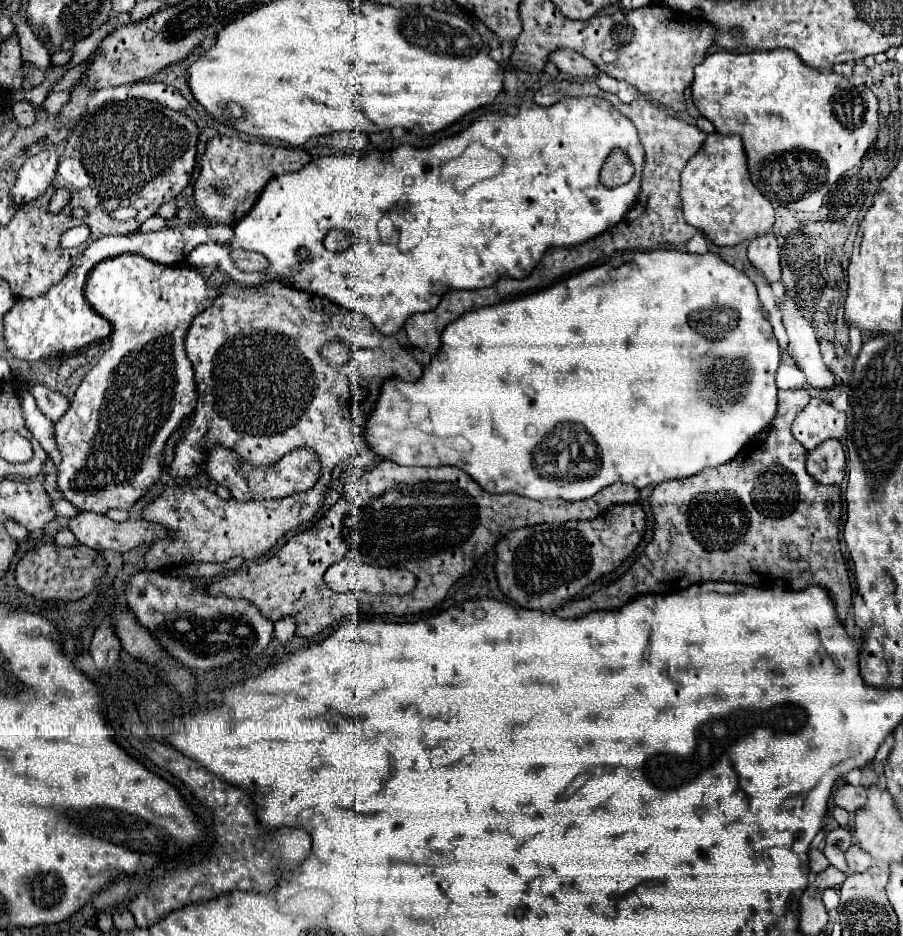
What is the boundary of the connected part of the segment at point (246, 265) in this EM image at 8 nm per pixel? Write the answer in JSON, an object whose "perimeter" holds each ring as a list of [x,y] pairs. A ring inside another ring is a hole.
{"perimeter":[[[234,250],[233,259],[241,270],[265,270],[267,268],[267,260],[255,252]]]}

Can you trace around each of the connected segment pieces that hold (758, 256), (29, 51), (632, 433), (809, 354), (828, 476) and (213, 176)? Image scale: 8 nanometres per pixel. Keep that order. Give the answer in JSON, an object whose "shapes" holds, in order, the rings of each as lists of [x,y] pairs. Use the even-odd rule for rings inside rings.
{"shapes":[[[[767,232],[765,236],[757,236],[749,244],[749,262],[765,274],[765,278],[773,284],[781,280],[781,268],[779,268],[779,246],[773,232]]],[[[15,14],[11,20],[17,22],[17,28],[19,28],[19,34],[21,34],[21,40],[19,40],[19,46],[21,46],[21,60],[23,60],[23,66],[39,66],[39,68],[49,68],[51,62],[49,62],[49,50],[37,42],[31,32],[27,30],[27,24],[23,22],[21,14]]],[[[663,248],[653,252],[635,252],[631,254],[631,260],[621,266],[613,267],[606,262],[603,266],[569,276],[545,290],[537,290],[523,298],[515,298],[495,306],[477,308],[451,322],[441,334],[441,350],[433,356],[431,364],[423,370],[423,376],[417,382],[403,382],[399,378],[383,382],[381,394],[369,420],[365,422],[361,438],[371,452],[399,466],[457,466],[465,470],[475,482],[479,482],[483,490],[493,494],[515,492],[535,500],[559,498],[565,502],[577,502],[595,496],[601,488],[607,488],[615,482],[645,488],[649,484],[687,478],[699,474],[705,468],[731,462],[737,452],[773,420],[777,412],[775,372],[779,366],[779,358],[779,344],[757,298],[757,288],[741,270],[729,266],[717,254],[699,256]],[[717,358],[739,358],[745,362],[745,380],[741,384],[743,394],[733,404],[723,404],[717,398],[719,394],[723,394],[723,390],[715,388],[715,380],[709,374],[709,368]]],[[[785,294],[783,298],[783,322],[789,336],[787,352],[795,360],[795,364],[805,372],[807,384],[815,390],[831,390],[835,386],[833,372],[823,364],[819,342],[815,338],[813,328],[801,316],[793,298]]],[[[839,440],[819,444],[807,456],[807,472],[819,484],[841,484],[845,476],[845,452]]],[[[215,136],[209,140],[201,176],[195,184],[195,202],[201,206],[209,224],[231,224],[235,226],[257,202],[265,184],[281,174],[301,170],[309,164],[309,154],[299,148],[283,148],[273,144],[251,144],[241,138]]]]}

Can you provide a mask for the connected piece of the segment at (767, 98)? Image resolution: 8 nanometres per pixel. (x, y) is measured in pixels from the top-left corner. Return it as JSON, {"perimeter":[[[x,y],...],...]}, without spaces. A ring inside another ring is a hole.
{"perimeter":[[[787,48],[767,52],[715,52],[695,68],[691,100],[719,134],[739,134],[743,140],[747,168],[755,188],[771,204],[797,212],[817,212],[829,188],[839,176],[861,162],[879,132],[879,104],[867,86],[853,86],[845,76],[817,72]]]}

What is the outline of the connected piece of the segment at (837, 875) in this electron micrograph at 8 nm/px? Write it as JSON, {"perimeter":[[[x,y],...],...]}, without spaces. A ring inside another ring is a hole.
{"perimeter":[[[829,866],[823,872],[815,874],[813,884],[815,884],[817,890],[827,890],[827,888],[837,888],[845,878],[847,878],[847,874],[843,874],[841,870],[835,870],[833,866]]]}

